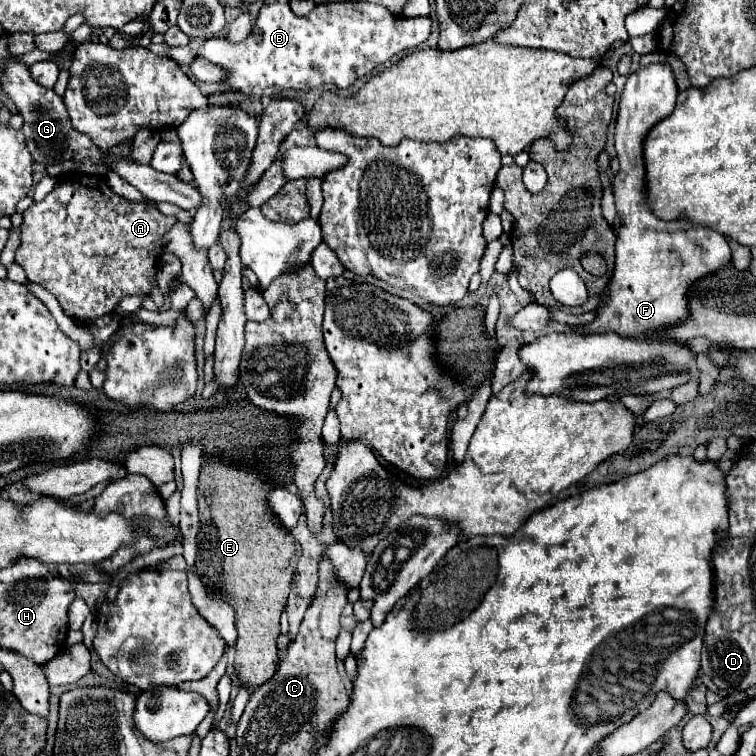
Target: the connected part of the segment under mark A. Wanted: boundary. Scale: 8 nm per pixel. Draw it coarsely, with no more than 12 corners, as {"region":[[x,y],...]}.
{"region":[[58,180],[20,226],[14,262],[66,316],[162,300],[176,216]]}

